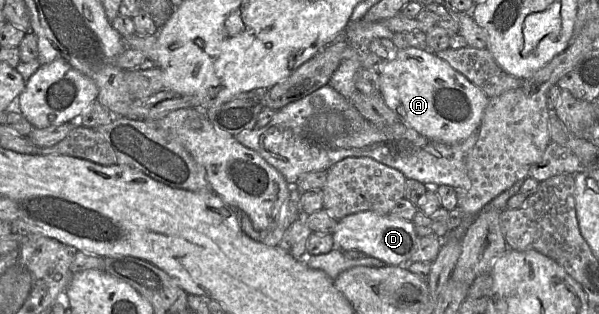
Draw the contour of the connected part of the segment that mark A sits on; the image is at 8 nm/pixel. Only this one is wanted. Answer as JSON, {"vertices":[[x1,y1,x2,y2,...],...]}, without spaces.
{"vertices":[[408,47,397,50,390,59,384,60,379,77,380,94,386,105,396,114,398,121,439,143,458,144,476,132,489,102,489,98,480,88,427,49]]}

